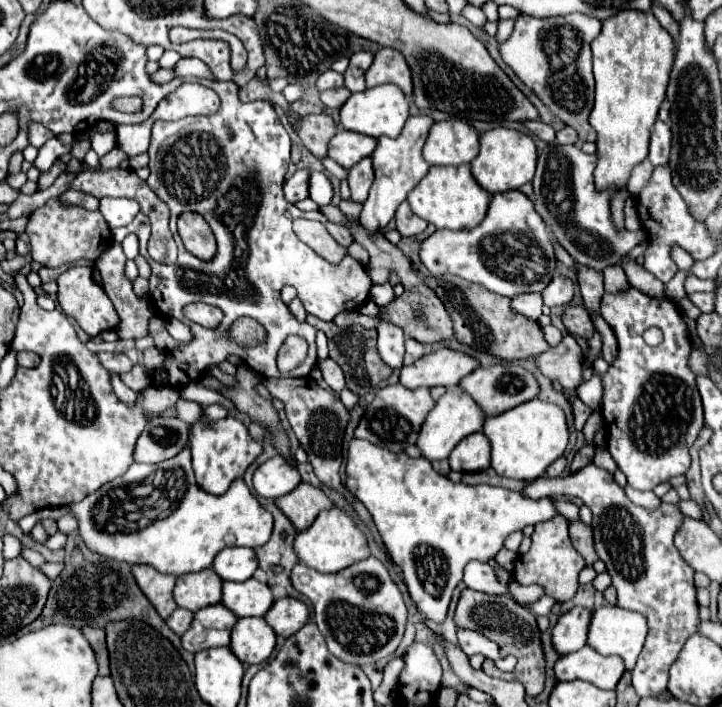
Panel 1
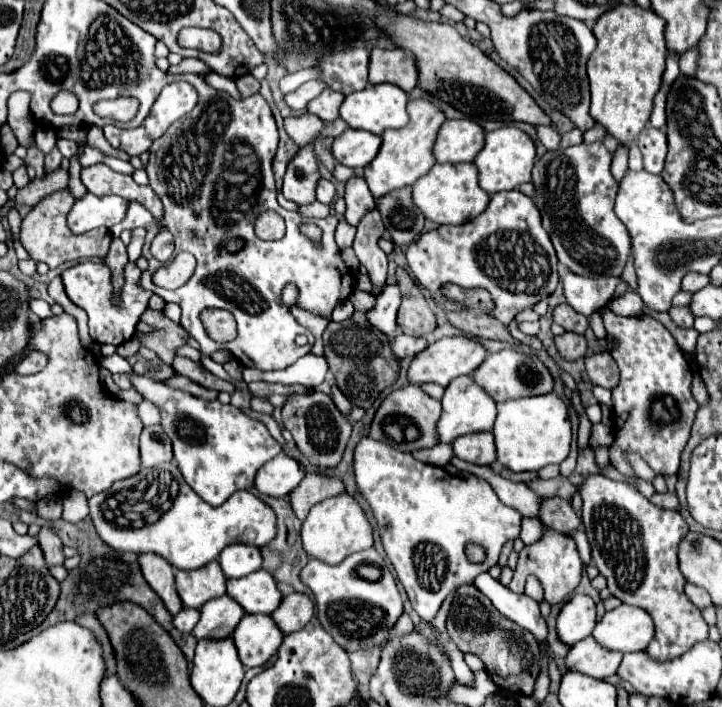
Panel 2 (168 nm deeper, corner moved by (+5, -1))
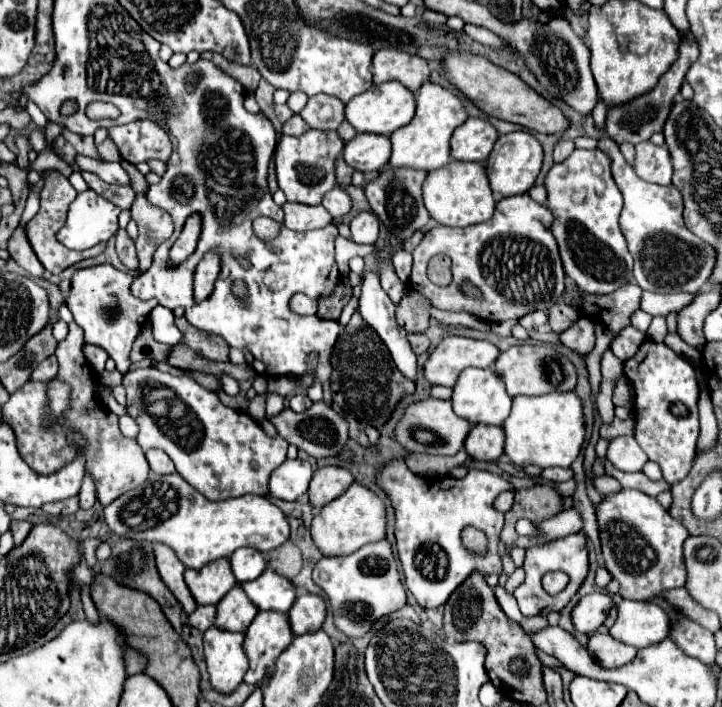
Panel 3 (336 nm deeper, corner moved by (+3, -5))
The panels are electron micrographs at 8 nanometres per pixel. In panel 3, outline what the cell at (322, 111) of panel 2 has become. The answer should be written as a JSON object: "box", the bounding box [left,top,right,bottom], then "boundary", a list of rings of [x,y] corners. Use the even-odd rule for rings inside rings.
{"box":[301,94,345,130],"boundary":[[[317,94],[307,100],[307,106],[301,110],[301,118],[319,130],[337,130],[337,126],[345,120],[343,102],[331,98],[327,94]]]}

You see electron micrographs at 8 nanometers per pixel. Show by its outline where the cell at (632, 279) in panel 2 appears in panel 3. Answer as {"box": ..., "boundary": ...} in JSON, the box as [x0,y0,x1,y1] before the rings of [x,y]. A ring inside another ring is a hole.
{"box":[641,292,695,316],"boundary":[[[643,292],[641,298],[641,310],[649,312],[651,316],[667,316],[671,312],[683,310],[695,296],[681,292],[681,294],[659,294]]]}

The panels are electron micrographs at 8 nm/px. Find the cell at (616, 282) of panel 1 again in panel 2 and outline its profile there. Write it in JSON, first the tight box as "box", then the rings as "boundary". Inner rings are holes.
{"box":[607,290,643,316],"boundary":[[[627,290],[621,296],[611,298],[607,302],[607,308],[613,310],[615,314],[621,314],[621,316],[637,316],[637,314],[643,312],[643,302],[641,302],[641,298],[639,298],[637,292]]]}

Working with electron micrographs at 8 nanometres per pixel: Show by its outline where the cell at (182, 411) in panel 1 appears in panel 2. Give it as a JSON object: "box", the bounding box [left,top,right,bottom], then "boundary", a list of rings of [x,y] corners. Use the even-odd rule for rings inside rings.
{"box":[139,400,161,426],"boundary":[[[147,400],[139,404],[139,416],[143,420],[143,426],[151,426],[151,424],[161,422],[161,410],[153,402],[147,402]]]}

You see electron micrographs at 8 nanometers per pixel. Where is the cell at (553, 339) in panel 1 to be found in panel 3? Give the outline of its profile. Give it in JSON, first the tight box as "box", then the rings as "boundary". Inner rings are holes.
{"box":[605,460,671,496],"boundary":[[[605,460],[605,472],[609,474],[609,476],[613,476],[615,480],[619,480],[619,484],[623,486],[623,488],[633,488],[633,490],[639,490],[639,492],[643,492],[643,494],[647,494],[647,496],[657,496],[659,492],[665,492],[665,490],[669,490],[671,486],[667,484],[667,482],[663,482],[663,480],[657,480],[657,482],[653,482],[653,480],[649,480],[643,472],[621,472],[621,470],[617,470],[611,462],[607,462]]]}

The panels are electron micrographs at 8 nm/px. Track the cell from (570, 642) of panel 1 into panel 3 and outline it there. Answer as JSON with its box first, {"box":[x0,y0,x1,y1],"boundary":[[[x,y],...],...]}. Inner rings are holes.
{"box":[573,592,613,634],"boundary":[[[603,592],[587,594],[573,608],[573,624],[583,634],[595,632],[605,622],[611,608],[613,608],[613,600],[609,594]]]}

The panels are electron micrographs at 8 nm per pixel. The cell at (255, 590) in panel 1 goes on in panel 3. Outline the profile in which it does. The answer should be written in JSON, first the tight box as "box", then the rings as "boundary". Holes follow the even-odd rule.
{"box":[243,568,295,612],"boundary":[[[267,568],[259,578],[243,582],[243,590],[257,604],[259,610],[289,612],[295,602],[295,586],[289,578]]]}

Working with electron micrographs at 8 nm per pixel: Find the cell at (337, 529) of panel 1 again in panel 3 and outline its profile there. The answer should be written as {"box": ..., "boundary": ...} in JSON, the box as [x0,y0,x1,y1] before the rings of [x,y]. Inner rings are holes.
{"box":[311,482,387,556],"boundary":[[[353,482],[345,494],[325,504],[315,514],[311,524],[311,536],[325,556],[347,556],[365,544],[379,542],[381,538],[385,538],[385,530],[387,530],[387,510],[383,500],[373,490],[359,482]]]}

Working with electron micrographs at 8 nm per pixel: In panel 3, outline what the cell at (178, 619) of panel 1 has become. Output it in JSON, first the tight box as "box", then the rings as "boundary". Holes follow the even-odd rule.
{"box":[189,606,217,632],"boundary":[[[197,606],[197,610],[193,614],[189,614],[189,622],[193,628],[205,632],[213,626],[217,616],[217,608],[215,606]]]}

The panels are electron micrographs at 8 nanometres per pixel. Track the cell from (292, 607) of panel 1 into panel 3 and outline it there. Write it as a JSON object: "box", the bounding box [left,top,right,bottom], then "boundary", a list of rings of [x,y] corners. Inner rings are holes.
{"box":[289,594,327,634],"boundary":[[[305,594],[299,596],[289,610],[289,620],[291,620],[291,630],[295,634],[307,634],[307,632],[317,632],[327,616],[327,606],[321,596],[315,594]]]}

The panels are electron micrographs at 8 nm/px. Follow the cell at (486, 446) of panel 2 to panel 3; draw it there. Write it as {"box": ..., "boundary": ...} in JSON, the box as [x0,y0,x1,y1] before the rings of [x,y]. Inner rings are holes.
{"box":[465,426,505,462],"boundary":[[[473,426],[465,440],[465,450],[473,460],[491,462],[503,454],[505,434],[501,426]]]}

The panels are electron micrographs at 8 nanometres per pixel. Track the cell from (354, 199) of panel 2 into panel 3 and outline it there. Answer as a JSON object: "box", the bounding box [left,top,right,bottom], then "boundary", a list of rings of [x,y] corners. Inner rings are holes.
{"box":[351,212,379,244],"boundary":[[[361,212],[351,220],[351,240],[357,244],[375,244],[379,238],[379,220],[371,212]]]}

